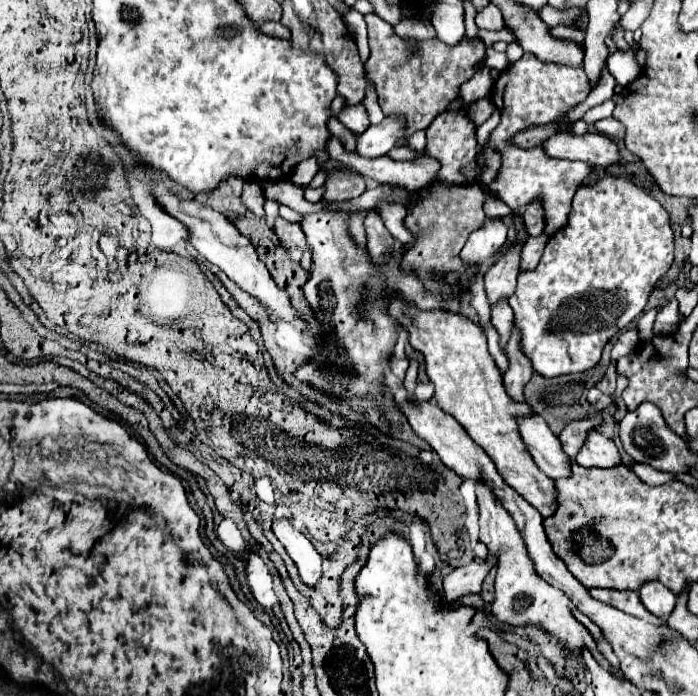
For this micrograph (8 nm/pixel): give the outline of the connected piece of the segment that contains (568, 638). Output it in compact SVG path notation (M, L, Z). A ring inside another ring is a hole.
M476 480L476 498L478 498L478 506L480 506L480 540L486 542L490 552L498 554L498 574L496 574L496 600L492 606L492 614L502 620L508 622L510 626L526 626L528 622L534 622L546 630L550 630L552 638L558 638L564 646L572 648L572 650L582 650L582 646L588 646L594 654L594 658L598 662L602 662L602 666L608 666L608 670L614 670L618 676L622 676L622 672L618 668L614 668L598 650L596 650L596 642L594 638L588 634L588 630L572 616L570 612L570 602L568 598L564 598L564 594L560 594L560 590L548 586L544 580L540 580L534 570L532 570L532 562L524 550L524 542L512 522L512 516L504 510L500 498L494 494L494 490L490 486L484 484L484 480Z

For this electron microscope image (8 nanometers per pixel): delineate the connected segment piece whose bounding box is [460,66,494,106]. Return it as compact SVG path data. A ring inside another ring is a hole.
M482 66L462 88L460 88L460 98L462 98L462 106L466 106L468 102L474 102L482 96L486 96L490 92L494 84L492 78L492 70L488 66Z

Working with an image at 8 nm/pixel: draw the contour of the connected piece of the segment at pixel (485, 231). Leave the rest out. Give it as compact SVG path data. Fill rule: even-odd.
M484 216L484 224L468 236L460 256L466 264L480 264L490 258L507 239L508 226L502 218Z

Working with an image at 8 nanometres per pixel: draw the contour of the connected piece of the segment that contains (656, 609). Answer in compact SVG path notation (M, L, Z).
M646 582L644 586L640 586L638 594L646 610L650 610L658 618L666 618L674 610L676 594L672 594L672 590L668 590L662 582Z

